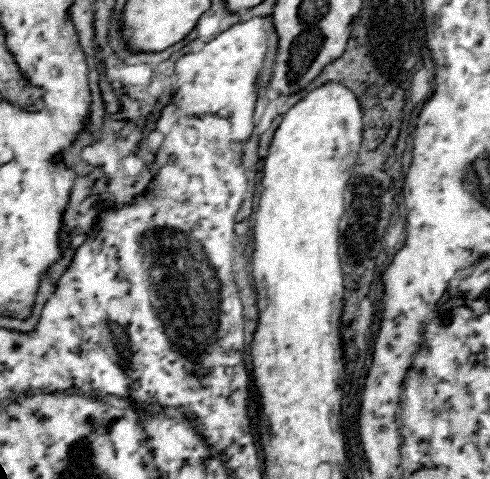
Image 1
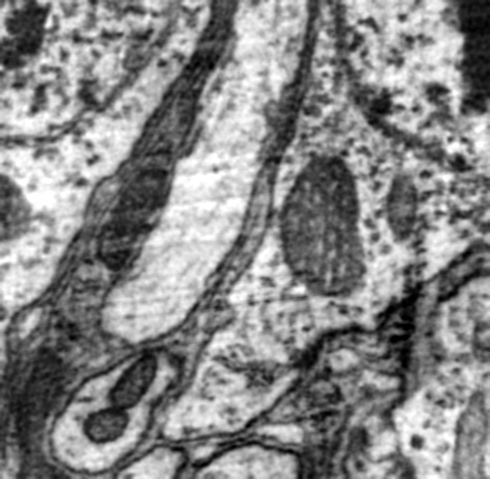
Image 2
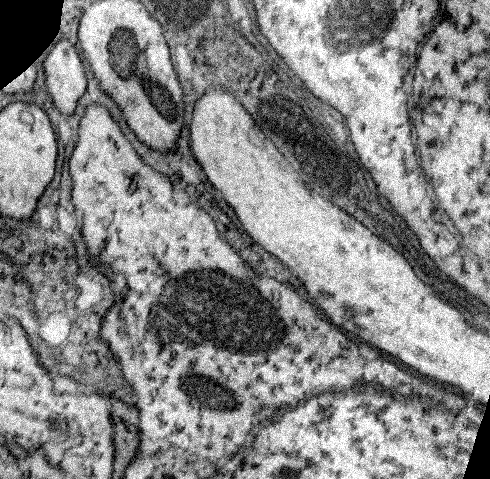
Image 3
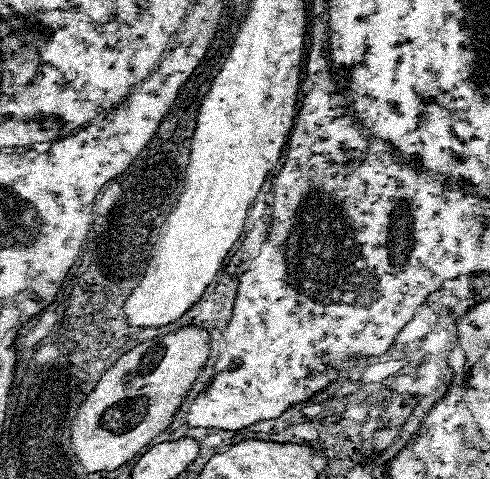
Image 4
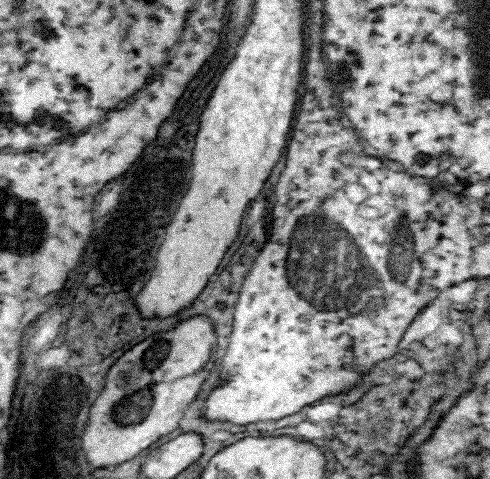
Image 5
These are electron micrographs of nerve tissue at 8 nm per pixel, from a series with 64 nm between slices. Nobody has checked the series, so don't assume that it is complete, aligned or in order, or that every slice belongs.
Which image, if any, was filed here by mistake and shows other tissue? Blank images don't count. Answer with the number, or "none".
none

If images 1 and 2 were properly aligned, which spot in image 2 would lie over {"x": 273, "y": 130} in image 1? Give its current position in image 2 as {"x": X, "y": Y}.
{"x": 179, "y": 331}

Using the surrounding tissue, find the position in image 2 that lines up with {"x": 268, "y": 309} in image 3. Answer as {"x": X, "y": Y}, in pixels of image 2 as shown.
{"x": 302, "y": 193}

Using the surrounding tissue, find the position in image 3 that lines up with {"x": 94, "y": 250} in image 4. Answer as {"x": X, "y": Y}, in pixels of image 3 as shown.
{"x": 289, "y": 95}

